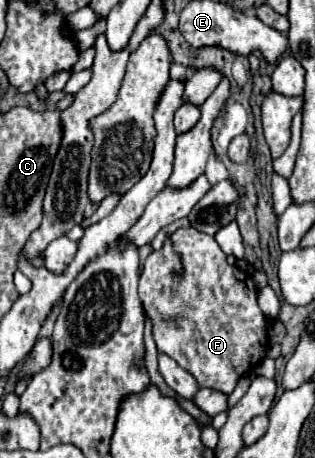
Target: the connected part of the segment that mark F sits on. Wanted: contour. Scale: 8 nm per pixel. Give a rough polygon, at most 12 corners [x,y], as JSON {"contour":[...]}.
{"contour":[[192,227],[140,273],[160,353],[232,393],[268,349],[246,271]]}

